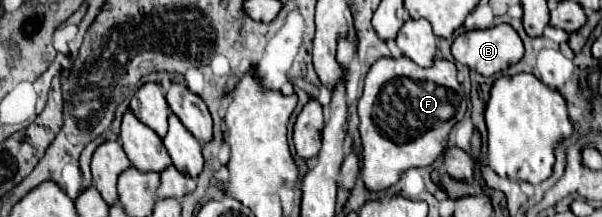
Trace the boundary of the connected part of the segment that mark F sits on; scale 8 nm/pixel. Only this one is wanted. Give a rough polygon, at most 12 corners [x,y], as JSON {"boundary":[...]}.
{"boundary":[[451,61],[371,65],[361,179],[385,191],[443,155],[467,103]]}

